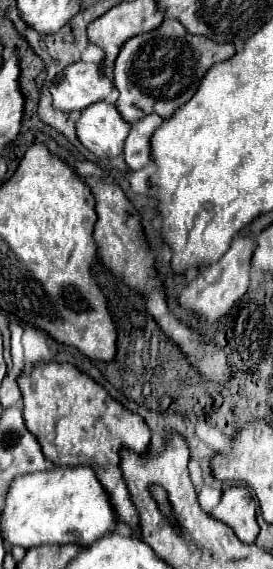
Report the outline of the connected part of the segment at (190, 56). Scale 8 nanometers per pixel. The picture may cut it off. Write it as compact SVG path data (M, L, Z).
M164 19L158 29L132 37L122 45L114 67L114 85L120 91L118 109L122 117L128 123L150 113L158 113L164 119L172 117L186 101L190 101L190 97L194 97L206 71L212 65L230 59L234 53L234 45L218 45L208 37L186 33L186 27L174 19Z

